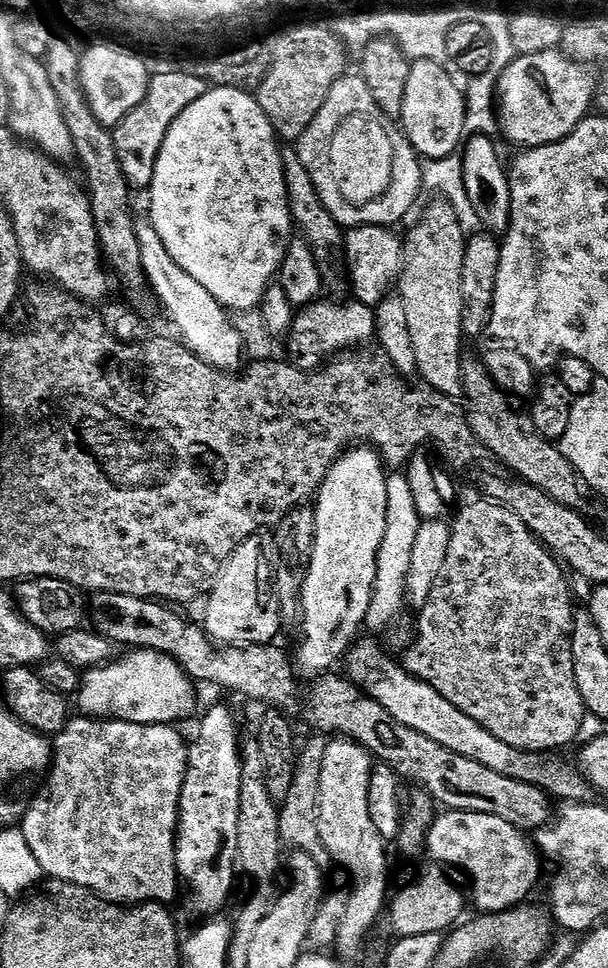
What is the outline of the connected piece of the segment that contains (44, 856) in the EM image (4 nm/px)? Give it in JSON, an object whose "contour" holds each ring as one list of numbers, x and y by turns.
{"contour":[[91,718,69,719,68,725,55,733,52,744,52,767,48,770,46,783,42,791,28,806,28,813,22,821,22,838,28,848,34,850,38,866,45,877,53,876,56,880,65,880,68,884,77,884,85,888,85,893,98,896,102,900,121,906,151,904,153,902,171,905,172,883,176,880,176,825,180,823,180,795,184,785,184,775,188,769,188,744,167,724,135,724,121,720,94,720]]}

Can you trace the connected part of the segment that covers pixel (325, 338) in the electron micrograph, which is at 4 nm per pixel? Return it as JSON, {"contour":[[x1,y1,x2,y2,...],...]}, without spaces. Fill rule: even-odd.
{"contour":[[320,298,311,304,303,305,292,317,289,329,287,359,304,372,315,372,325,362,339,357,345,350,356,350,359,344,371,341,376,335,376,314,373,308,355,302,333,302]]}

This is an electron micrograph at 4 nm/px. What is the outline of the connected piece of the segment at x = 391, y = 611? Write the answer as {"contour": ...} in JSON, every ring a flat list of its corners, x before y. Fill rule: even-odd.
{"contour":[[392,474,388,476,388,521,386,532,382,538,380,553,376,559,376,581,370,598,367,627,388,628,406,608,404,579,408,577,410,568,410,550,414,550,414,538,418,538,418,530,422,521,414,510,414,496,410,494,410,482,407,475]]}

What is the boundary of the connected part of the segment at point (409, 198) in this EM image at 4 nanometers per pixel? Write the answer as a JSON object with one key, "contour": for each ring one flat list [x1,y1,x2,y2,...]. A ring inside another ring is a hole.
{"contour":[[345,74,338,82,334,82,334,86,330,90,330,94,326,94,326,102,322,102,322,110,318,110,318,114,314,118,314,122,310,122,310,126,306,126,306,134,302,134,302,138,298,142,300,149,300,157,302,158,302,166,306,166,306,171,310,174,310,178,314,180,314,186,318,190,318,194,322,198,322,202,326,206,326,210,330,210,330,214,345,229,360,228,363,224,379,224,381,226,396,226,401,223,403,215,407,213,410,207,418,204,417,198,422,193,420,166,421,157,412,151,412,145,407,142,395,144,388,137,388,132,379,124,378,111,375,106,374,98,371,97,370,89,366,86,366,82,359,74]]}

